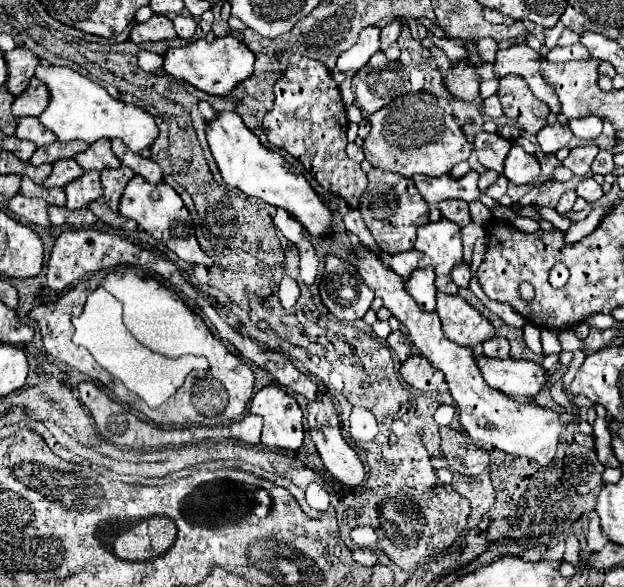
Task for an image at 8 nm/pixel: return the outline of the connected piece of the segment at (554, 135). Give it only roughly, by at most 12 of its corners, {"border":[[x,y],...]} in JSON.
{"border":[[554,121],[536,137],[544,153],[556,153],[570,143],[572,131]]}

